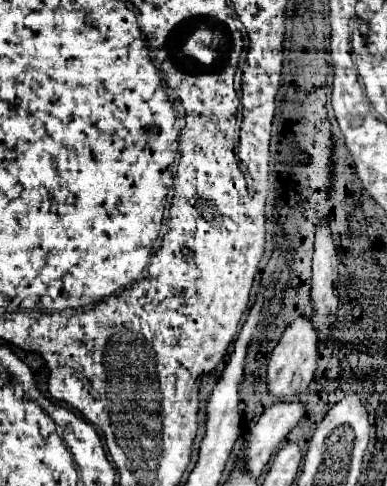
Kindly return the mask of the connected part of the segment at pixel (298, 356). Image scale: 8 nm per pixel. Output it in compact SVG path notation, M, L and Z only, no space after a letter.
M297 319L289 325L273 349L273 355L267 365L267 389L273 397L283 401L285 397L303 393L313 381L313 373L317 367L317 335L309 323L309 319Z

